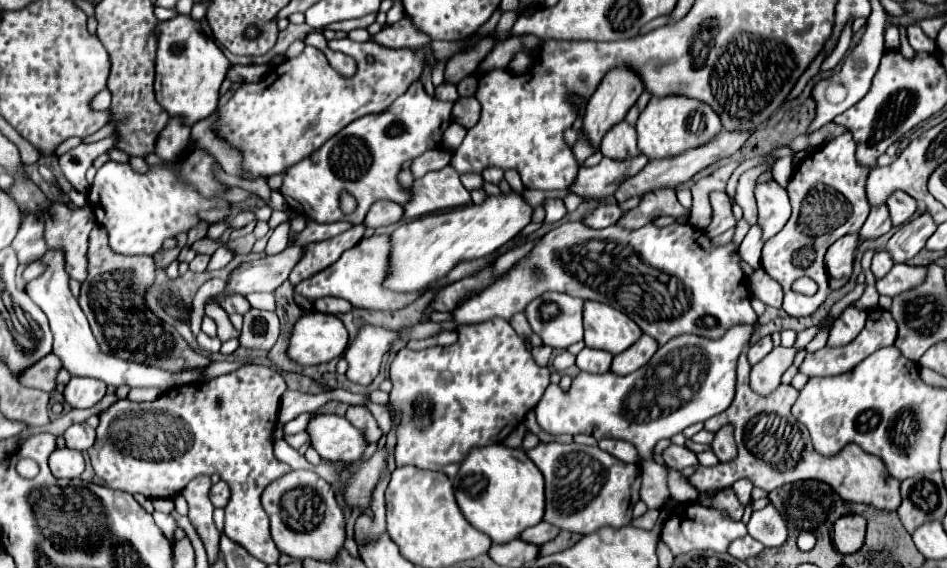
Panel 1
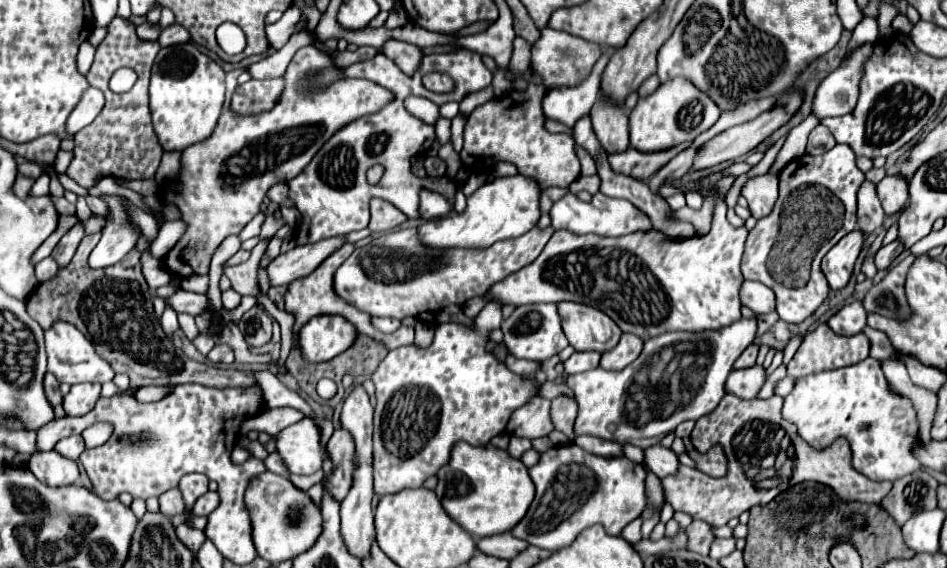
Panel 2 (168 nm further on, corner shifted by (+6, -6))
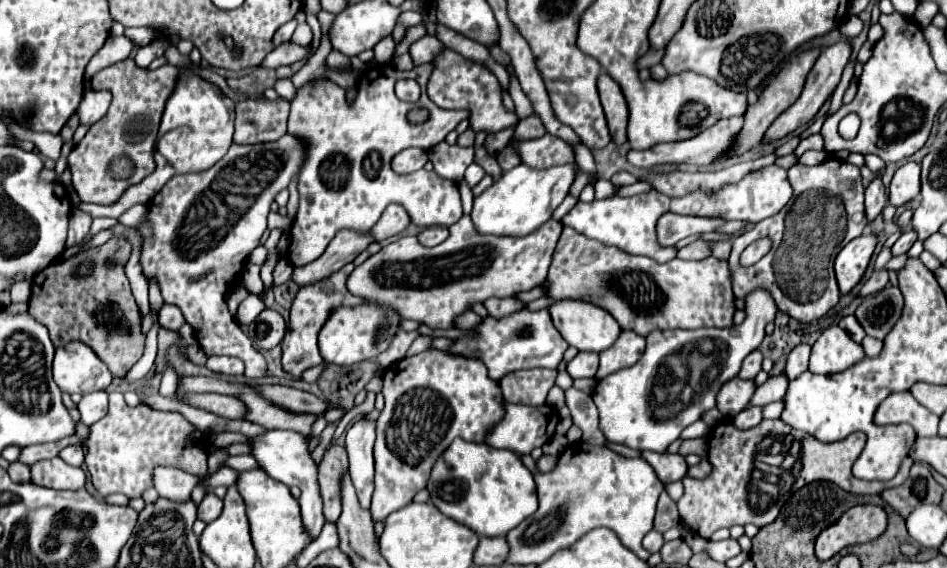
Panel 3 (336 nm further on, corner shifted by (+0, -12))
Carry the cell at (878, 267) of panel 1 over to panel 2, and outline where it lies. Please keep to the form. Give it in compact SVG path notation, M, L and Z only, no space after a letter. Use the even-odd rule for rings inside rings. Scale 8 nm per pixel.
M893 241L885 247L881 247L875 255L875 267L877 269L889 269L889 265L903 253L903 245L899 241Z

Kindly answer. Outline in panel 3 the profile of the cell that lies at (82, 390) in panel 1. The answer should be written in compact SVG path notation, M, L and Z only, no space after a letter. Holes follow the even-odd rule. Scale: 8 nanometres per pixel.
M97 391L97 393L85 395L81 399L81 403L77 405L79 413L81 413L81 423L93 425L99 419L103 419L103 415L107 415L107 403L109 401L107 401L107 393L105 391Z

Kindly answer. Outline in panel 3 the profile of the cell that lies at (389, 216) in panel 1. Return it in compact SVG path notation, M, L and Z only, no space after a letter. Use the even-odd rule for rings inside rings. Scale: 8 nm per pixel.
M393 203L383 211L381 219L371 229L371 235L375 237L375 241L383 241L387 237L401 233L409 223L411 223L411 219L409 219L407 211L399 203Z

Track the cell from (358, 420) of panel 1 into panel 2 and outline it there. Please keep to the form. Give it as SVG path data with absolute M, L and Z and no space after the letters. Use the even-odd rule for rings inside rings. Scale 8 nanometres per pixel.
M335 429L329 439L329 455L333 461L333 473L323 479L323 485L337 501L343 501L353 485L353 469L357 469L355 445L347 429Z

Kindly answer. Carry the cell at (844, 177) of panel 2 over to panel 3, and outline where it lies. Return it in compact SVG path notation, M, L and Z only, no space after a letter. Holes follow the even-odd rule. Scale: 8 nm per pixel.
M827 159L815 167L797 163L795 167L789 169L789 181L797 197L793 197L791 203L788 203L781 213L765 219L763 223L757 223L753 229L749 229L747 233L743 233L733 241L729 267L731 267L733 293L737 299L743 299L755 287L767 287L773 293L779 311L789 313L793 319L801 323L809 323L823 317L831 307L838 304L841 293L835 277L835 258L851 239L863 235L869 221L865 217L859 167L837 159ZM829 191L835 191L837 197ZM759 237L769 237L773 241L773 249L759 263L751 267L741 267L739 253ZM837 245L839 249L835 253Z

